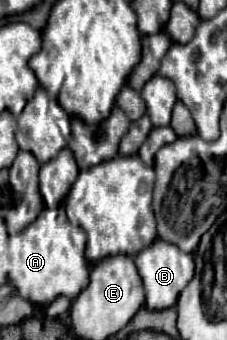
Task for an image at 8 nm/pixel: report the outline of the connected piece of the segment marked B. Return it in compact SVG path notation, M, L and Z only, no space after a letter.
M155 239L147 249L139 251L135 257L135 265L139 269L139 275L143 279L145 295L147 295L147 309L167 309L173 307L179 293L185 289L185 285L193 277L193 257L189 253L183 253L177 245L171 245L163 239Z

